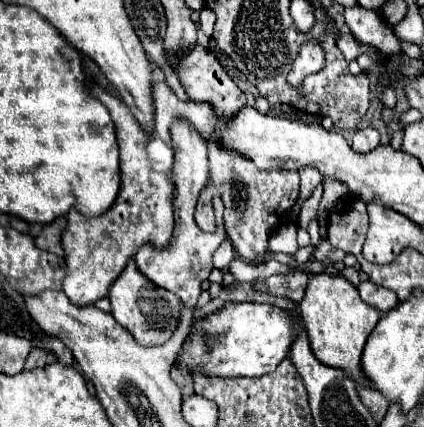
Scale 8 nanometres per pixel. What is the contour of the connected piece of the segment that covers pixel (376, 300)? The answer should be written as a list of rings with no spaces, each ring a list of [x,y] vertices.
[[[370,280],[362,282],[358,286],[358,292],[362,296],[362,300],[374,308],[378,308],[380,312],[388,312],[390,308],[398,306],[398,300],[396,300],[396,294],[392,290],[386,290],[382,286],[376,286],[372,284]]]

